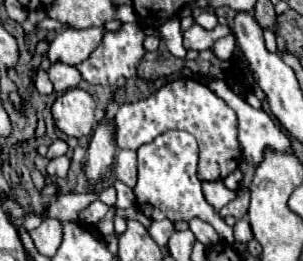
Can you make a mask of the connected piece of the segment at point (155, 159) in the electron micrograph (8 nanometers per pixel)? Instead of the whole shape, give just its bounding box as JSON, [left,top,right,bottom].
[133,131,233,245]

